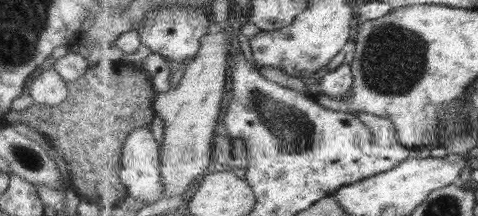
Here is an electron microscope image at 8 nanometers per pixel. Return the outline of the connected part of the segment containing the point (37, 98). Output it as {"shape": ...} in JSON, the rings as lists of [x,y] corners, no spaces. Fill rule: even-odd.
{"shape":[[[52,67],[34,78],[26,91],[35,104],[56,106],[68,94],[66,82]]]}

